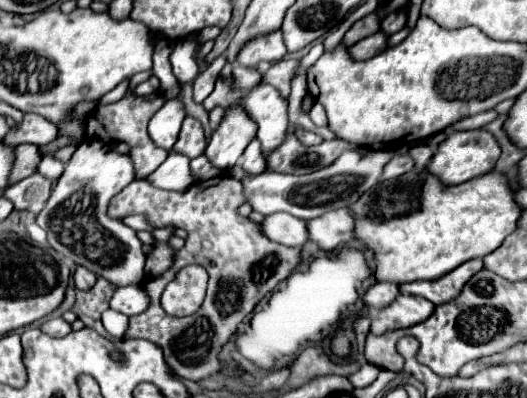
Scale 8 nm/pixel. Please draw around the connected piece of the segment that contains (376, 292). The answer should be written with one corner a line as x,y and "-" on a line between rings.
377,282
375,286
371,286
365,294
365,302
373,308
379,310
383,306
387,306
389,302
393,302
399,294
399,286
393,286
391,282

